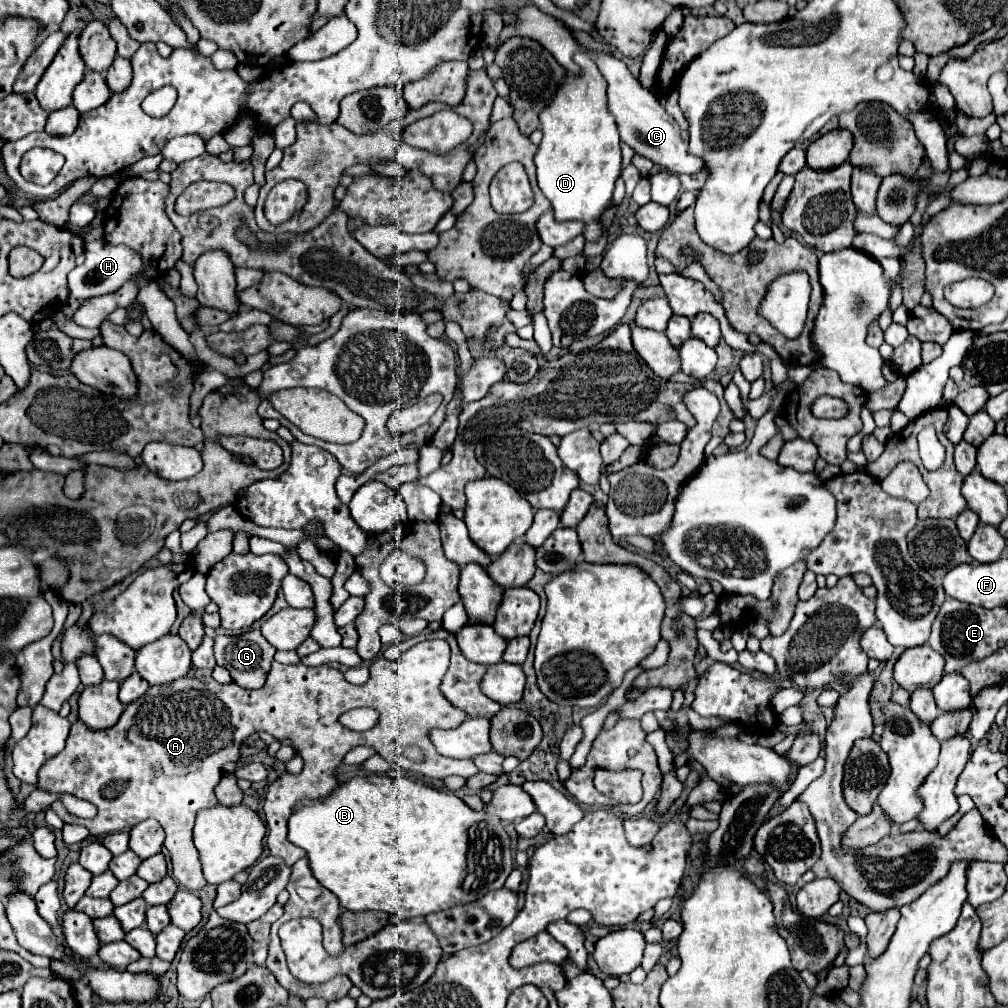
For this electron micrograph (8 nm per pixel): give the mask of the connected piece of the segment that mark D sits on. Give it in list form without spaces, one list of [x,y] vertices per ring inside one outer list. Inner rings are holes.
[[[575,54],[575,62],[581,66],[581,76],[567,76],[561,88],[557,90],[553,102],[549,108],[541,112],[541,130],[543,140],[539,144],[539,150],[535,154],[535,166],[537,166],[537,182],[545,198],[549,198],[553,206],[553,216],[557,222],[567,220],[579,220],[585,224],[583,236],[589,242],[597,242],[603,234],[601,216],[611,204],[611,196],[615,190],[615,182],[621,176],[621,148],[619,148],[619,132],[613,124],[613,116],[607,110],[605,104],[605,80],[599,74],[595,62],[585,54]]]

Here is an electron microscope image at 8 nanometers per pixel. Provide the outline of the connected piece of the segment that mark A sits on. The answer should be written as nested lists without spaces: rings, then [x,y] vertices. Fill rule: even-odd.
[[[425,640],[425,642],[419,642],[417,646],[409,648],[403,654],[403,660],[399,660],[399,662],[391,662],[387,658],[373,660],[371,666],[369,666],[371,678],[363,686],[349,684],[343,678],[343,674],[339,670],[331,668],[331,666],[309,668],[301,662],[295,664],[295,666],[285,666],[285,664],[273,662],[271,672],[267,674],[267,682],[259,690],[245,690],[245,688],[237,686],[235,682],[219,684],[211,676],[207,676],[207,678],[183,676],[183,678],[179,678],[175,682],[169,682],[169,684],[151,686],[139,700],[131,702],[123,710],[119,722],[111,728],[93,732],[93,730],[85,728],[83,722],[77,720],[71,726],[67,744],[61,750],[61,754],[51,758],[41,768],[37,786],[41,790],[47,790],[47,792],[75,792],[77,798],[93,802],[99,810],[97,818],[93,818],[93,820],[79,820],[79,818],[71,816],[63,808],[61,802],[55,802],[51,806],[51,810],[65,824],[85,826],[89,830],[89,836],[93,836],[93,838],[107,836],[107,834],[113,834],[113,832],[121,832],[123,828],[133,828],[137,822],[147,820],[147,818],[157,820],[167,834],[167,850],[171,854],[173,874],[175,874],[177,882],[181,886],[185,886],[187,890],[197,892],[203,886],[207,886],[207,882],[203,878],[199,852],[197,852],[197,848],[193,844],[193,838],[191,838],[195,816],[197,816],[199,810],[213,808],[217,804],[213,788],[223,778],[223,766],[227,762],[237,762],[241,758],[239,748],[241,748],[243,740],[253,732],[265,730],[265,732],[273,734],[277,740],[291,740],[295,752],[299,752],[299,756],[304,761],[302,772],[297,775],[285,773],[268,786],[263,805],[267,830],[269,830],[267,848],[273,856],[283,858],[287,866],[293,866],[301,856],[305,856],[305,850],[291,844],[287,840],[287,834],[285,834],[287,832],[287,820],[293,812],[293,806],[299,800],[305,800],[305,798],[309,798],[309,800],[327,798],[339,784],[337,778],[335,778],[335,770],[343,762],[343,756],[351,748],[355,748],[359,744],[373,746],[393,766],[397,764],[403,770],[417,772],[417,774],[423,774],[423,776],[427,774],[427,778],[441,778],[443,780],[443,778],[453,776],[453,774],[463,776],[463,778],[471,778],[473,774],[479,772],[473,762],[453,760],[453,758],[445,758],[445,756],[437,754],[437,750],[433,748],[433,744],[427,736],[427,732],[433,726],[455,728],[467,718],[467,714],[461,712],[459,708],[455,708],[453,704],[449,704],[439,690],[439,684],[441,684],[441,680],[447,672],[447,666],[449,666],[449,644],[445,640]],[[359,706],[375,708],[379,712],[379,722],[365,732],[347,730],[339,722],[339,716],[343,712],[347,712],[351,708],[359,708]],[[405,746],[417,746],[423,752],[423,762],[407,760],[401,754],[401,748],[405,748]]]

